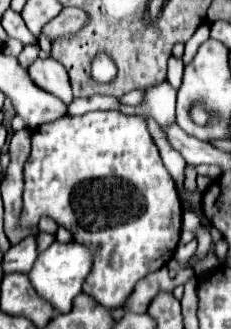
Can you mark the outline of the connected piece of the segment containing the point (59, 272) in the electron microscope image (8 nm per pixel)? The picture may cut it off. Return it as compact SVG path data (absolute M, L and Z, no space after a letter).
M53 242L45 252L39 252L37 262L33 264L33 270L29 270L29 280L35 288L35 292L49 304L53 304L53 308L57 312L69 312L71 310L71 302L73 298L81 292L81 284L85 280L85 276L91 272L91 264L93 258L89 254L89 250L77 242Z

